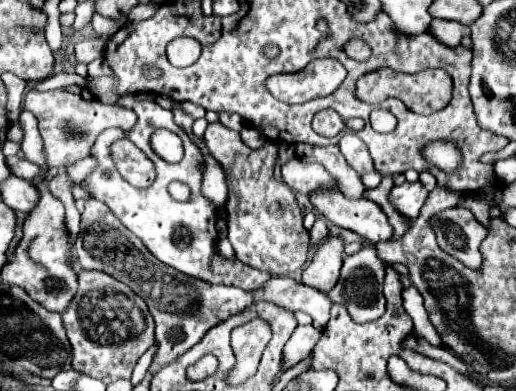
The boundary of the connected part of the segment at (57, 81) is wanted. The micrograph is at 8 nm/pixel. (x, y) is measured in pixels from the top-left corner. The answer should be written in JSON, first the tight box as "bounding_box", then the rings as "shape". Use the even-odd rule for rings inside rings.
{"bounding_box":[34,72,85,92],"shape":[[[60,72],[50,78],[42,80],[42,82],[38,82],[34,90],[43,92],[54,89],[66,89],[73,85],[85,87],[85,84],[85,78],[76,73]]]}

